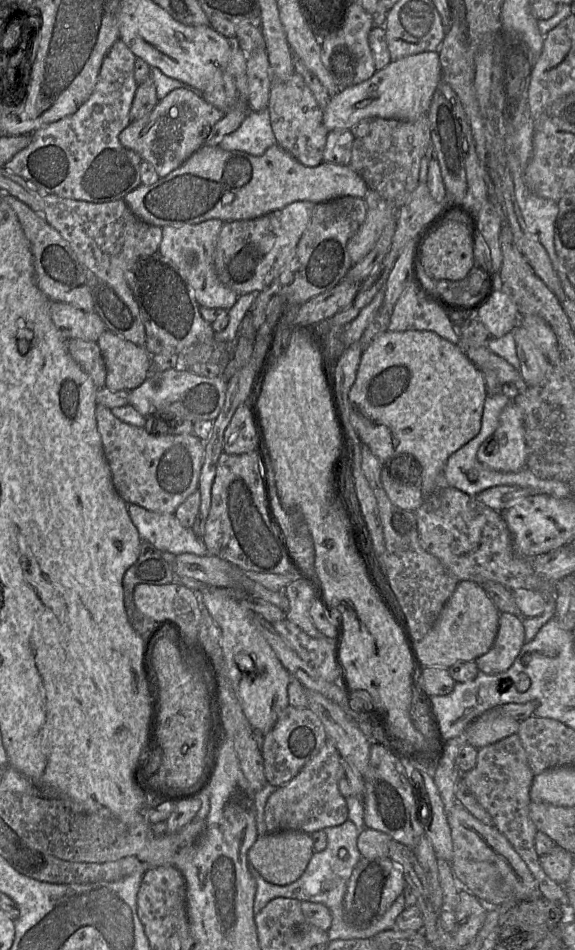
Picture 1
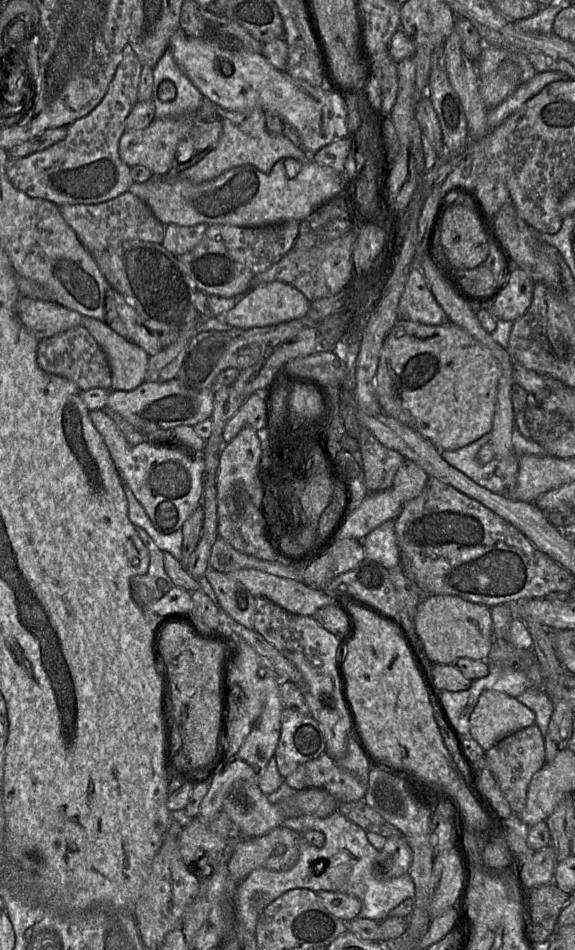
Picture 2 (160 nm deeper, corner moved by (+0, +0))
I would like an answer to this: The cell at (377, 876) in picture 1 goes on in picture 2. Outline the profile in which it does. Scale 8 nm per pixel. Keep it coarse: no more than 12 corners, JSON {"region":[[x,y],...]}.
{"region":[[393,835],[375,858],[381,881],[408,872],[412,851]]}

